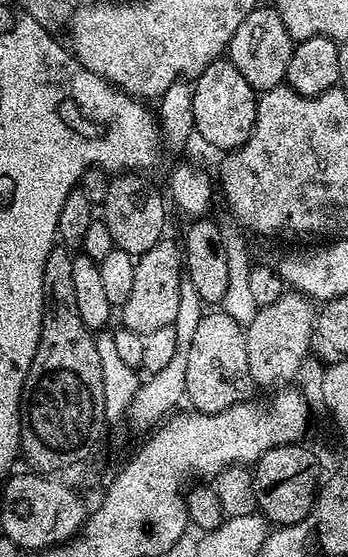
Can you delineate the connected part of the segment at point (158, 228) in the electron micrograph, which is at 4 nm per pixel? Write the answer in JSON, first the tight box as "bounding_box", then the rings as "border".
{"bounding_box":[102,172,165,258],"border":[[[125,172],[111,177],[108,193],[102,205],[102,219],[110,226],[110,238],[115,247],[139,258],[146,254],[165,235],[164,200],[160,192],[140,172]]]}

